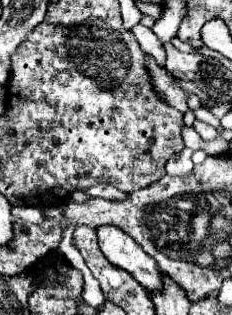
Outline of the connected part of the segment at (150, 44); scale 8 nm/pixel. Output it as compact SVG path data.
M138 23L133 27L132 33L135 35L143 51L145 51L146 54L153 55L157 63L159 63L159 65L163 65L164 67L166 52L153 31L141 23Z

